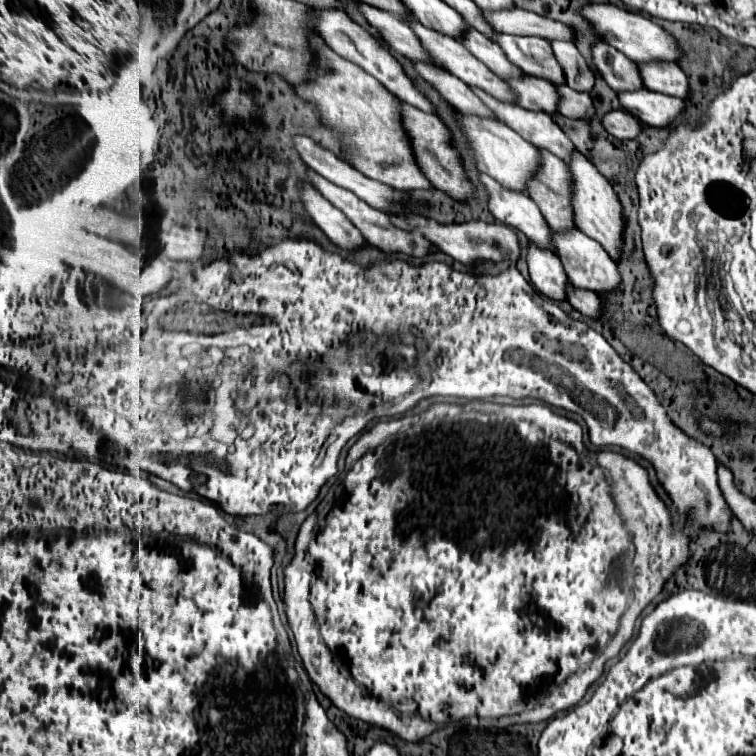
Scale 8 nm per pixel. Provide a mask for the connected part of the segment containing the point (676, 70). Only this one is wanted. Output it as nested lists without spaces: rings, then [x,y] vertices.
[[[642,62],[638,74],[644,88],[676,98],[688,96],[688,80],[676,62]]]

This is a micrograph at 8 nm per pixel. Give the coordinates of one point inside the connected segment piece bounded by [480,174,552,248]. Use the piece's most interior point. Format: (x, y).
(515, 209)

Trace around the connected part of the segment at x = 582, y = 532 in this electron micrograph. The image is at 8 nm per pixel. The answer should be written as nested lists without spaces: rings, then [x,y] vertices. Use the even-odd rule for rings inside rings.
[[[497,396],[497,397],[492,397],[492,398],[489,398],[489,400],[470,400],[470,398],[469,398],[469,399],[467,399],[467,400],[466,400],[466,399],[461,399],[461,398],[458,398],[458,414],[450,414],[450,410],[448,410],[448,414],[444,414],[444,416],[443,416],[443,415],[442,415],[442,403],[438,403],[438,404],[433,404],[433,405],[432,405],[432,406],[431,406],[431,407],[430,407],[430,408],[429,408],[429,409],[428,409],[428,410],[427,410],[427,411],[425,411],[425,412],[423,412],[423,413],[421,413],[421,414],[419,414],[419,415],[423,415],[423,416],[422,416],[422,421],[421,421],[421,420],[420,420],[420,421],[419,421],[419,417],[417,417],[417,416],[416,416],[416,415],[409,415],[409,416],[405,416],[405,417],[403,417],[403,418],[401,418],[401,419],[397,419],[397,420],[391,420],[391,421],[380,421],[380,422],[378,422],[378,423],[377,423],[377,424],[376,424],[376,425],[375,425],[375,426],[374,426],[374,427],[373,427],[373,428],[372,428],[372,432],[364,432],[364,433],[362,433],[362,434],[361,434],[361,436],[360,436],[360,437],[359,437],[359,439],[358,439],[358,442],[356,442],[356,444],[354,444],[354,446],[352,446],[352,448],[350,448],[350,452],[348,452],[348,455],[347,455],[347,457],[346,457],[346,465],[352,465],[352,466],[350,466],[350,470],[348,470],[348,472],[346,472],[346,474],[344,474],[344,478],[342,478],[342,480],[340,480],[340,482],[338,482],[338,484],[334,484],[334,486],[332,486],[332,488],[330,488],[330,492],[328,492],[328,494],[326,494],[326,496],[324,496],[324,500],[322,500],[322,502],[320,502],[320,504],[318,504],[318,508],[316,508],[316,512],[314,512],[314,514],[310,514],[310,516],[308,516],[308,518],[306,518],[306,520],[304,520],[304,524],[302,524],[302,526],[300,526],[300,532],[298,532],[298,538],[296,538],[296,556],[294,556],[294,560],[292,560],[292,562],[290,562],[290,566],[288,566],[288,568],[286,568],[286,592],[284,592],[284,602],[286,602],[286,608],[288,608],[288,612],[286,612],[286,614],[288,614],[288,622],[290,622],[290,628],[292,628],[292,632],[294,632],[294,638],[296,638],[296,644],[298,644],[298,652],[300,652],[300,656],[302,656],[302,660],[304,660],[304,668],[306,668],[306,670],[308,670],[308,674],[310,674],[310,678],[312,678],[312,680],[314,680],[314,682],[316,682],[316,684],[318,684],[318,688],[320,688],[320,692],[322,692],[322,694],[326,694],[326,696],[328,696],[328,698],[330,698],[330,700],[332,700],[332,704],[334,704],[334,706],[336,706],[336,708],[340,708],[340,710],[342,710],[342,712],[346,712],[346,714],[348,714],[348,716],[352,716],[352,718],[360,718],[360,720],[364,720],[364,722],[370,722],[370,724],[374,724],[374,726],[380,726],[380,728],[386,728],[386,730],[390,730],[390,732],[394,732],[394,734],[398,734],[398,736],[400,736],[400,738],[402,738],[402,739],[403,739],[403,740],[406,740],[406,741],[408,741],[408,742],[418,742],[418,740],[422,740],[422,738],[424,738],[424,737],[426,737],[426,736],[428,736],[428,735],[430,735],[430,734],[431,734],[431,733],[432,733],[432,732],[434,732],[434,731],[436,731],[436,730],[437,730],[437,729],[438,729],[438,727],[437,727],[437,726],[436,726],[436,725],[435,725],[435,724],[434,724],[434,723],[433,723],[433,722],[436,722],[436,724],[444,724],[444,722],[448,722],[448,720],[460,720],[460,718],[461,718],[461,719],[463,719],[463,720],[465,720],[465,722],[466,722],[466,721],[467,721],[467,724],[465,724],[465,726],[469,726],[469,724],[468,724],[468,720],[467,720],[467,719],[468,719],[468,718],[475,718],[475,717],[477,717],[477,721],[478,721],[478,718],[479,718],[479,719],[480,719],[480,718],[482,718],[482,716],[486,716],[486,718],[498,718],[498,716],[506,716],[506,714],[516,714],[516,712],[522,712],[522,710],[526,710],[526,712],[522,712],[522,714],[516,714],[516,716],[518,716],[518,720],[516,720],[516,722],[542,722],[542,720],[548,720],[548,718],[550,718],[550,716],[554,716],[554,714],[556,714],[556,712],[562,712],[562,710],[568,710],[568,708],[572,708],[572,706],[576,706],[576,704],[578,704],[578,702],[580,702],[580,700],[582,700],[582,696],[584,696],[584,694],[586,694],[586,690],[588,690],[588,686],[590,686],[590,684],[592,684],[592,682],[594,682],[594,680],[598,680],[598,678],[600,678],[600,676],[598,676],[598,672],[596,672],[596,670],[600,670],[600,666],[602,666],[602,664],[604,664],[604,662],[606,662],[606,658],[608,658],[608,660],[610,660],[610,658],[614,658],[614,656],[616,656],[616,654],[618,654],[618,652],[620,652],[620,648],[622,648],[622,646],[624,646],[624,644],[626,644],[626,642],[628,642],[628,640],[630,640],[630,638],[632,638],[632,636],[633,636],[633,634],[634,634],[634,622],[636,622],[636,618],[638,618],[638,616],[640,616],[640,612],[642,612],[642,610],[644,610],[644,608],[646,608],[646,606],[648,606],[648,604],[650,604],[650,602],[652,602],[652,598],[654,598],[654,596],[658,596],[658,594],[660,594],[660,590],[662,590],[662,586],[664,586],[664,582],[666,582],[666,580],[668,580],[668,578],[670,578],[670,576],[672,576],[672,574],[674,574],[674,570],[676,570],[676,566],[678,566],[678,564],[680,564],[680,562],[684,562],[684,560],[686,560],[686,558],[688,558],[688,554],[690,554],[690,552],[688,552],[688,538],[684,538],[684,536],[682,536],[682,534],[680,534],[680,532],[676,532],[676,530],[672,530],[672,526],[670,526],[670,514],[668,514],[668,510],[666,510],[666,506],[664,506],[664,502],[662,502],[662,500],[660,500],[660,498],[658,498],[658,496],[656,496],[656,492],[654,492],[654,488],[652,488],[652,484],[650,484],[650,478],[648,478],[648,472],[646,472],[646,470],[644,470],[644,468],[642,468],[642,466],[638,466],[638,464],[636,464],[636,462],[634,462],[634,460],[630,460],[630,458],[624,458],[624,456],[620,456],[620,454],[614,454],[614,451],[611,451],[611,450],[601,450],[601,451],[597,451],[597,452],[594,452],[594,453],[595,453],[595,454],[594,454],[594,453],[591,453],[591,454],[590,454],[590,459],[591,459],[591,461],[592,461],[592,462],[593,462],[593,463],[594,463],[594,464],[592,464],[592,462],[588,462],[588,460],[582,460],[582,458],[580,458],[580,456],[578,456],[578,452],[576,452],[576,451],[580,451],[580,452],[582,452],[582,454],[588,454],[588,452],[586,452],[586,448],[585,448],[585,445],[584,445],[584,443],[583,443],[583,430],[582,430],[582,428],[580,428],[580,426],[578,426],[578,424],[576,424],[576,422],[575,422],[575,421],[573,421],[573,420],[568,420],[568,418],[567,418],[567,417],[566,417],[566,416],[564,416],[564,415],[561,415],[561,414],[559,414],[559,413],[556,413],[556,412],[554,412],[554,410],[553,410],[553,409],[552,409],[552,407],[551,407],[551,406],[550,406],[550,405],[548,405],[548,404],[546,404],[546,403],[544,403],[544,402],[542,402],[542,401],[541,401],[541,400],[538,400],[538,398],[537,398],[537,399],[534,399],[534,398],[523,398],[523,399],[520,399],[520,400],[516,400],[516,399],[514,399],[514,398],[510,398],[510,397],[508,397],[508,396],[507,396],[507,397],[502,397],[502,396],[499,396],[499,397],[498,397],[498,396]],[[600,466],[602,466],[602,468],[606,468],[606,470],[608,470],[608,472],[610,472],[610,478],[612,478],[612,496],[610,496],[610,484],[608,484],[608,482],[606,482],[606,470],[602,470],[602,468],[600,468]],[[624,524],[626,524],[626,526],[628,526],[628,530],[630,530],[630,536],[632,536],[632,544],[634,544],[634,548],[636,548],[636,556],[634,556],[634,562],[632,562],[632,560],[630,560],[630,558],[632,558],[632,544],[630,544],[630,540],[628,540],[628,530],[626,530],[626,526],[624,526]],[[622,556],[626,556],[626,574],[624,574],[624,575],[623,575],[623,576],[622,576],[622,577],[621,577],[621,579],[620,579],[620,584],[618,584],[618,582],[617,582],[617,583],[616,583],[616,576],[614,576],[614,574],[612,574],[612,572],[614,572],[614,562],[616,562],[616,560],[618,560],[618,558],[622,558]],[[546,694],[550,694],[550,698],[548,698],[548,706],[546,706],[546,704],[544,704],[544,706],[536,706],[536,708],[534,708],[534,710],[528,710],[528,708],[530,708],[530,706],[534,706],[534,704],[538,704],[538,702],[542,702],[542,698],[546,698]]]

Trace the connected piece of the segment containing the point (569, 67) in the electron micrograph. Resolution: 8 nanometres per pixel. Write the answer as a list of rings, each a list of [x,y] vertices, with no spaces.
[[[550,40],[554,56],[562,66],[566,84],[578,92],[588,92],[594,86],[594,72],[588,68],[586,60],[576,50],[574,42],[568,40]]]

